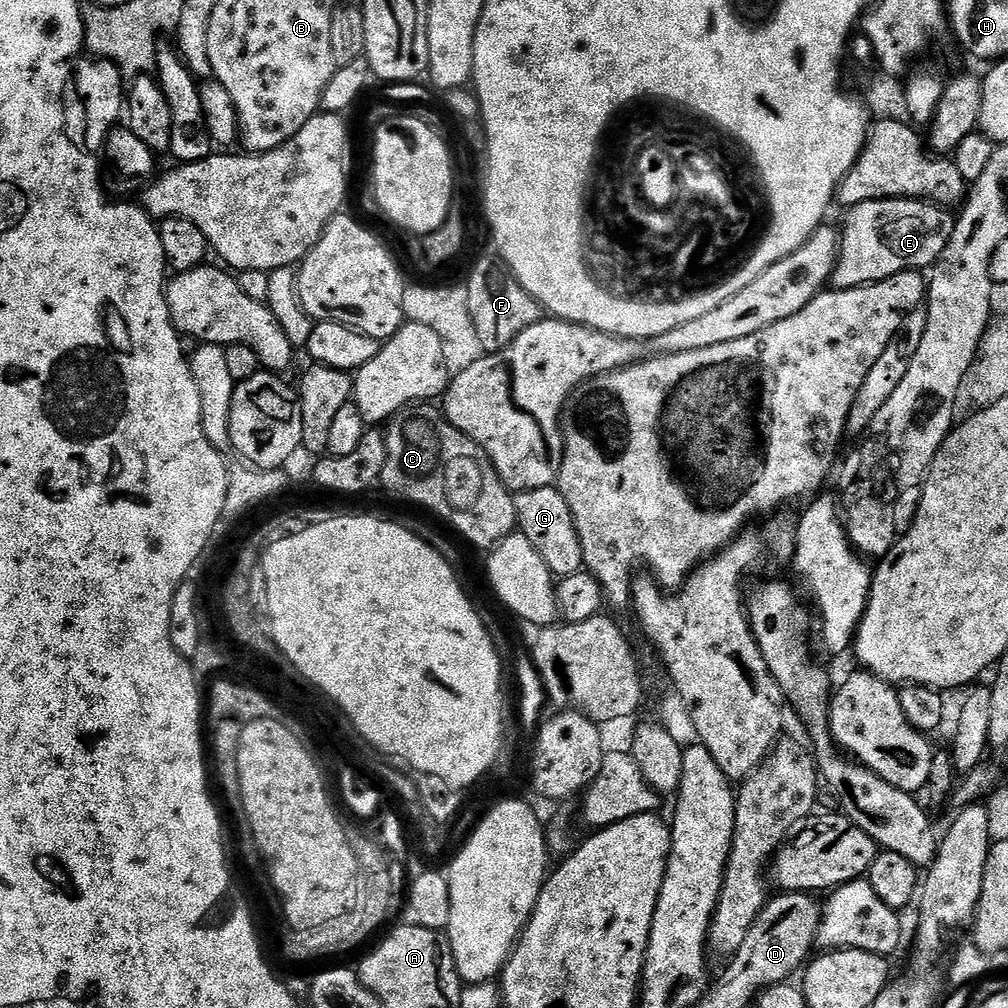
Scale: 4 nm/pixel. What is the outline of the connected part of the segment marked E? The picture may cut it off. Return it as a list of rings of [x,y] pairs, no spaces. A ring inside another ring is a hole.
[[[867,200],[847,209],[840,232],[840,253],[830,281],[833,289],[861,288],[899,272],[928,270],[946,250],[956,216],[927,200]]]

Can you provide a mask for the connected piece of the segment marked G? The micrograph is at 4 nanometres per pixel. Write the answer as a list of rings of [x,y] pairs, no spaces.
[[[559,487],[517,492],[514,499],[519,535],[530,538],[530,546],[542,554],[542,562],[546,562],[553,577],[563,578],[581,571],[584,568],[582,542],[574,526],[574,514],[570,514],[570,506],[566,506],[566,498],[562,498]]]

